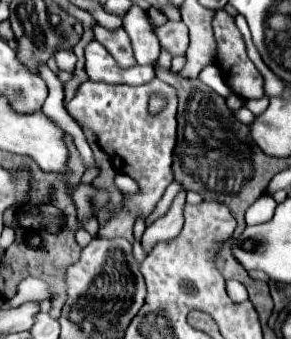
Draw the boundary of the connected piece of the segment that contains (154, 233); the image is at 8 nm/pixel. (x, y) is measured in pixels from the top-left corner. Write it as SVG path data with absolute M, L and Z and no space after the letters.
M178 193L172 207L168 209L168 213L158 217L150 227L146 227L146 231L142 235L142 247L146 253L150 251L150 247L154 247L154 243L174 239L180 233L184 203L186 203L186 193Z

